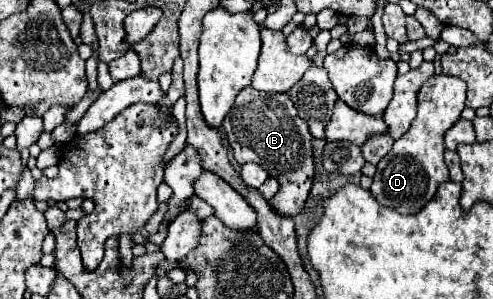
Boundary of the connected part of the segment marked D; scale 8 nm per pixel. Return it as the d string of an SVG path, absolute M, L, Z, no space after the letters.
M433 75L419 89L419 111L413 119L409 131L393 143L393 149L379 161L377 173L373 177L371 193L385 205L399 213L417 213L435 195L439 183L449 179L449 169L443 161L443 135L457 123L461 111L465 109L465 89L467 85L455 75Z

